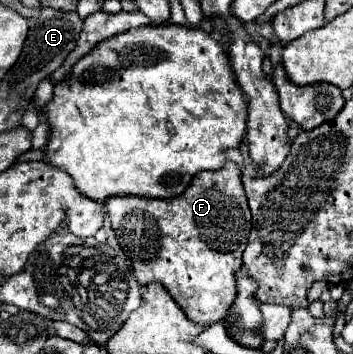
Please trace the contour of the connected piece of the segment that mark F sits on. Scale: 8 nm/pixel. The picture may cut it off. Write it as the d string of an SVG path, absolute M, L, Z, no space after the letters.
M227 162L221 170L199 172L193 184L177 198L153 200L135 196L117 196L105 202L111 226L117 234L119 246L131 258L133 272L141 284L161 282L187 318L195 324L213 324L227 316L231 302L235 302L235 270L241 266L241 254L247 246L251 230L251 212L241 184L241 170L235 162Z

